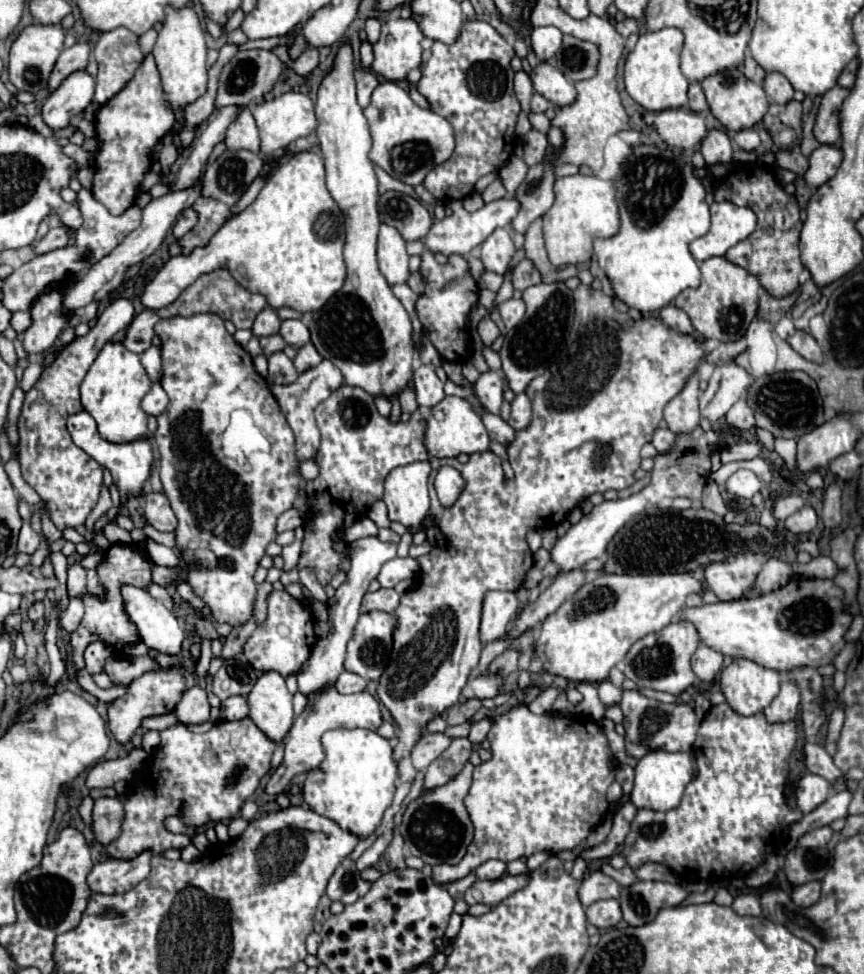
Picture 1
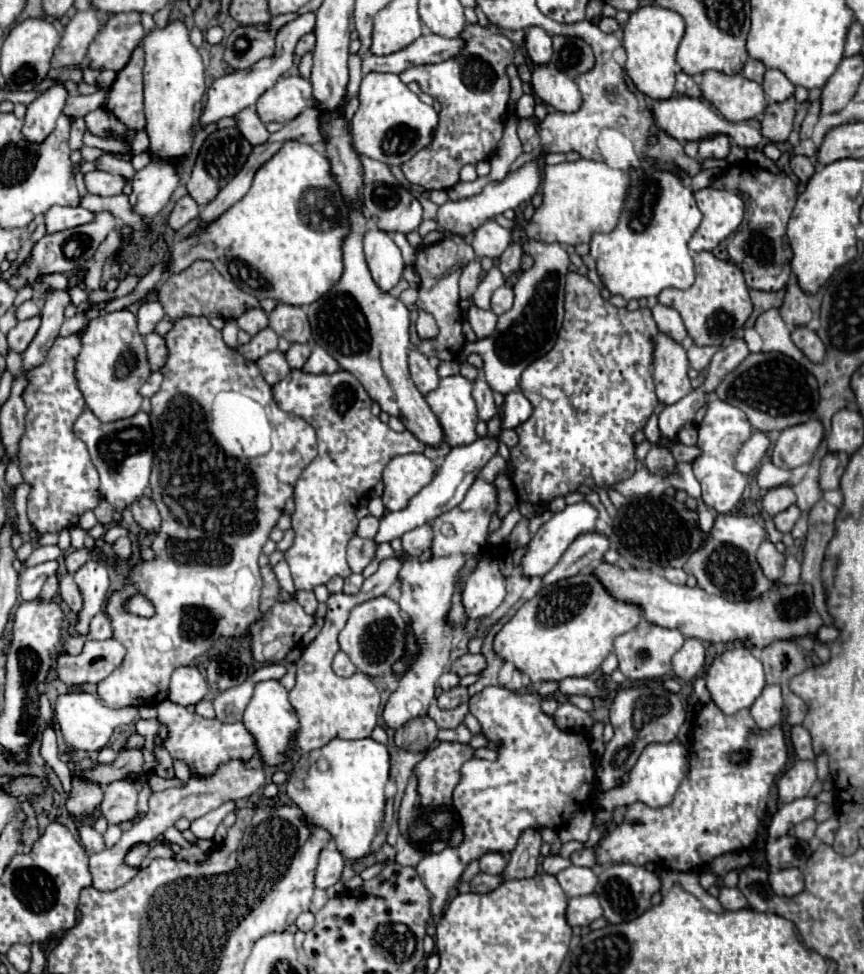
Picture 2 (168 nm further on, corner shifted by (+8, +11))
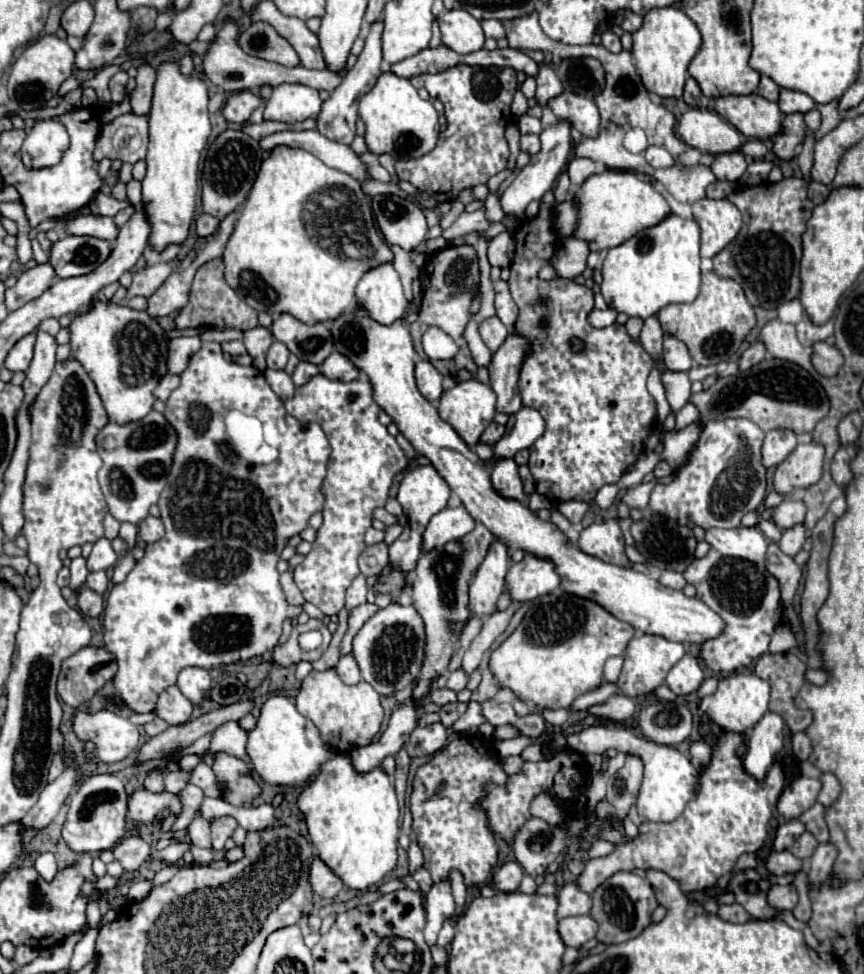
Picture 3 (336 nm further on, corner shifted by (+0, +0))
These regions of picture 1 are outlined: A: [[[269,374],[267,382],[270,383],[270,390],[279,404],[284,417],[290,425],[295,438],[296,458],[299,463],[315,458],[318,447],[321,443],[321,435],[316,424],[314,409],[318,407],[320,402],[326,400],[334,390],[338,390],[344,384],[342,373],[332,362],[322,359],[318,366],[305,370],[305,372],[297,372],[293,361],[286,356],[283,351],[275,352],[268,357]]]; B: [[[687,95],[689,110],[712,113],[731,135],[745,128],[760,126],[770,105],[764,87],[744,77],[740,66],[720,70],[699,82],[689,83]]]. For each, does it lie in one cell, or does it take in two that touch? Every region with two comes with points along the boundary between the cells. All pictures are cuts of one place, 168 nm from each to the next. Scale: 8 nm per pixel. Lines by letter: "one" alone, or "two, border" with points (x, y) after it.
A: two, border (299, 373), (290, 383), (279, 384), (272, 382), (270, 384)
B: two, border (698, 82), (708, 104), (708, 111)

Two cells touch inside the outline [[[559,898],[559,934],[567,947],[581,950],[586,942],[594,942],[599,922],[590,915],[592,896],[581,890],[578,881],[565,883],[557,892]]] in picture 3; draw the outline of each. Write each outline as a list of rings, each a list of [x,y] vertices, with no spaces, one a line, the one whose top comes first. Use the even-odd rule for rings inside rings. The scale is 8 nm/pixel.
[[[578,881],[568,882],[559,887],[557,897],[559,898],[559,909],[557,909],[559,919],[589,914],[593,905],[592,896],[581,890]]]
[[[590,913],[559,919],[559,934],[567,947],[581,950],[586,942],[594,942],[598,929],[599,922]]]

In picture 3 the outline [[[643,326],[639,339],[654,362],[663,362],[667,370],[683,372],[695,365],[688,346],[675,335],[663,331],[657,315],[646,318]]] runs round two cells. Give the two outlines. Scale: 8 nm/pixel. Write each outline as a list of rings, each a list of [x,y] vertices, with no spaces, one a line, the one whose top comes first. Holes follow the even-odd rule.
[[[657,315],[644,320],[642,332],[639,334],[642,346],[648,351],[654,362],[663,362],[663,337],[665,331],[658,321]]]
[[[665,332],[663,337],[663,363],[666,364],[667,370],[683,372],[695,365],[688,346],[669,332]]]

